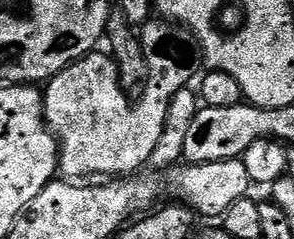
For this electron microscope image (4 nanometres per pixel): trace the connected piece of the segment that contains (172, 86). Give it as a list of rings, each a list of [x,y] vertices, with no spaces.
[[[152,19],[142,26],[141,40],[147,64],[147,82],[134,100],[121,87],[119,69],[106,52],[92,51],[46,82],[43,116],[47,118],[47,126],[59,142],[59,168],[64,178],[95,179],[100,173],[103,179],[119,179],[142,170],[153,155],[157,139],[161,138],[173,97],[196,80],[195,68],[201,65],[199,40],[185,26],[166,19]]]

